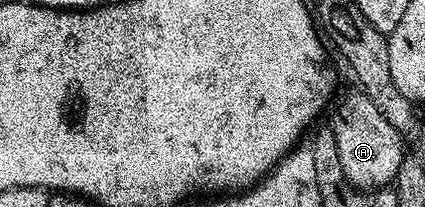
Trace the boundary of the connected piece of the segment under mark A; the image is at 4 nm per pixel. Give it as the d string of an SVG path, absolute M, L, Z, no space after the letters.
M354 90L339 104L335 112L333 131L337 142L337 158L347 183L352 188L374 190L386 188L394 181L405 159L403 136L389 126L385 114L361 90Z

